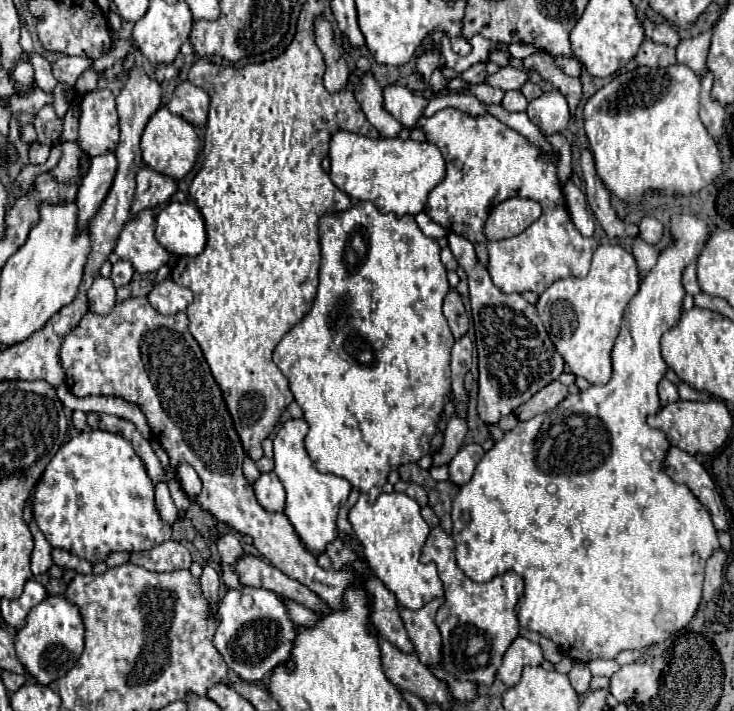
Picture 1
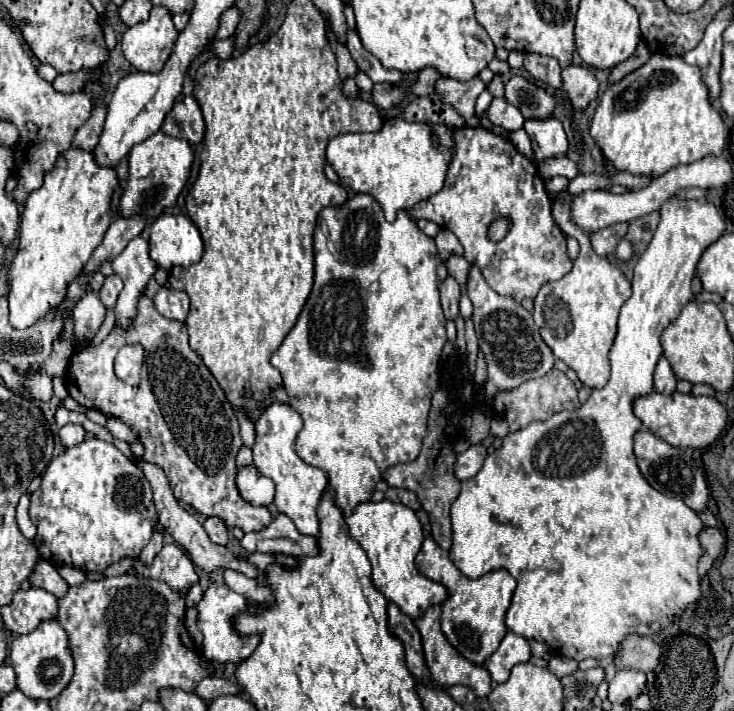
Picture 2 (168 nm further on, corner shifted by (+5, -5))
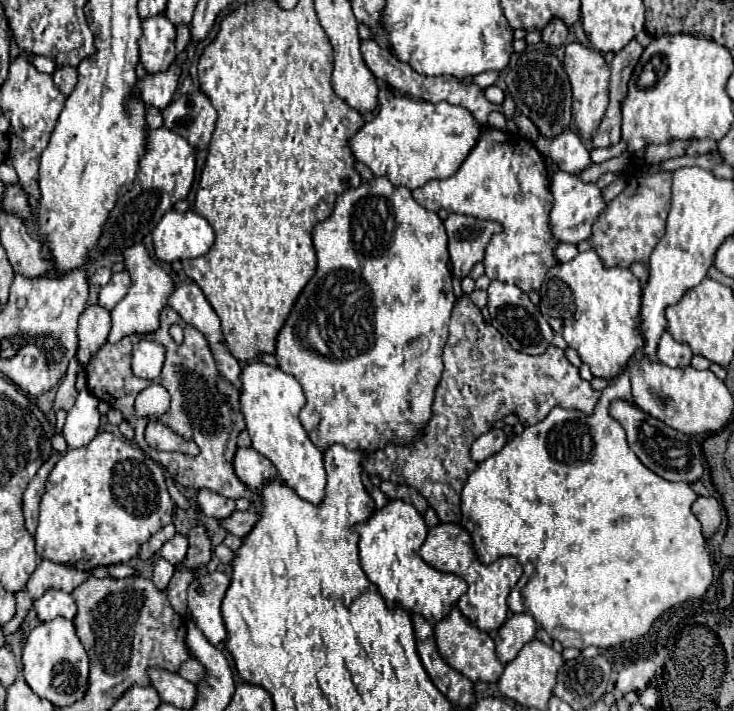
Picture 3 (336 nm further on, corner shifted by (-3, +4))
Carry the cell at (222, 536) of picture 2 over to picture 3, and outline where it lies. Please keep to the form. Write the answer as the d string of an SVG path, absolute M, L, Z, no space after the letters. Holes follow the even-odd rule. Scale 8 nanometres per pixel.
M198 491L198 505L200 505L200 511L208 517L214 517L218 521L222 519L228 519L234 511L236 511L236 505L234 505L234 499L226 499L218 493L210 493L210 491Z

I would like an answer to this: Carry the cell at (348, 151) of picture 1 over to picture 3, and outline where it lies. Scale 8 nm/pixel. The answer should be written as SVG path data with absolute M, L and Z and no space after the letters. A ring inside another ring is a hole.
M388 89L380 91L380 113L370 123L366 123L354 137L348 139L348 147L356 161L364 163L376 177L386 177L392 181L394 187L408 187L410 191L426 185L432 179L448 179L452 177L458 167L468 157L470 149L478 141L480 125L470 117L470 113L458 105L450 105L446 101L440 103L426 103L414 101L410 97L398 97Z

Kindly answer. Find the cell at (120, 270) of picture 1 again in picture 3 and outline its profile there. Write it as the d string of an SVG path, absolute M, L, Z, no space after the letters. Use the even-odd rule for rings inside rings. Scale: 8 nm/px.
M120 271L120 273L114 273L110 283L102 287L100 291L100 297L98 297L98 303L106 309L114 309L114 305L126 295L130 287L130 277L126 271Z

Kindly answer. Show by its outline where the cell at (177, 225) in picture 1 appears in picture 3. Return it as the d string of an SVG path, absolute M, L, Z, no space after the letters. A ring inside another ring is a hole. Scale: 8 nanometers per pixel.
M168 211L152 231L152 237L156 257L166 263L206 255L214 245L214 229L194 211Z

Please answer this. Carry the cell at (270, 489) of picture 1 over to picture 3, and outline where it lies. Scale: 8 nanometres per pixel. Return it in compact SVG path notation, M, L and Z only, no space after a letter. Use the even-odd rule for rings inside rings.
M252 447L236 451L234 469L236 469L238 479L246 483L252 491L260 491L268 481L276 477L274 465Z

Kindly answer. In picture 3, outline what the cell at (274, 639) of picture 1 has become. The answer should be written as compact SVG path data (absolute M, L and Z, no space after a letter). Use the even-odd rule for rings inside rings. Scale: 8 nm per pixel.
M222 571L206 573L188 587L188 609L198 629L212 645L226 641L226 627L220 613L222 599L230 587L230 577Z

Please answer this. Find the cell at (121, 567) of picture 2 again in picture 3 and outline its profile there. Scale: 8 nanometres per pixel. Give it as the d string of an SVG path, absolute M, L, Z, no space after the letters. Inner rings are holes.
M168 523L166 527L162 527L158 533L154 533L142 547L140 547L140 559L142 561L146 561L146 559L152 559L158 551L160 551L160 547L168 541L168 539L172 539L174 537L174 533L176 533L176 529L174 529L174 523Z

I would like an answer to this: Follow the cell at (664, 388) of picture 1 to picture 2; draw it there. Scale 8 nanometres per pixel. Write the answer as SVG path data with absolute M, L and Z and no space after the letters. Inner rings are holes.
M664 356L658 360L658 366L654 370L654 390L662 394L672 394L676 390L676 376Z

